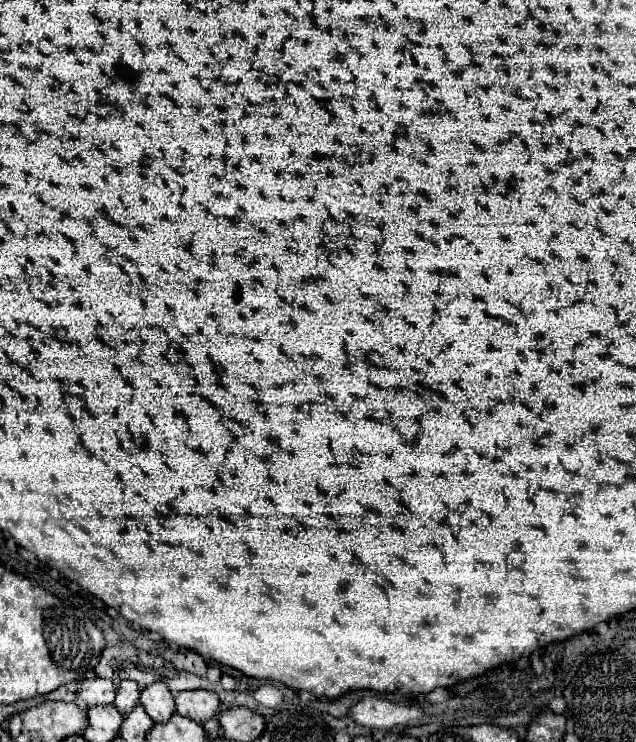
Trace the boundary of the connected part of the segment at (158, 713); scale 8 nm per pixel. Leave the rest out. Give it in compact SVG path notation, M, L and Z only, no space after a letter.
M155 682L141 692L139 702L155 722L167 722L175 714L175 698L163 682Z

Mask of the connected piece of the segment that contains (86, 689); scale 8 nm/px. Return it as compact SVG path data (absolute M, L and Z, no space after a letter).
M85 678L81 680L81 690L77 692L77 698L85 706L99 706L99 704L113 704L115 700L115 684L105 678Z

